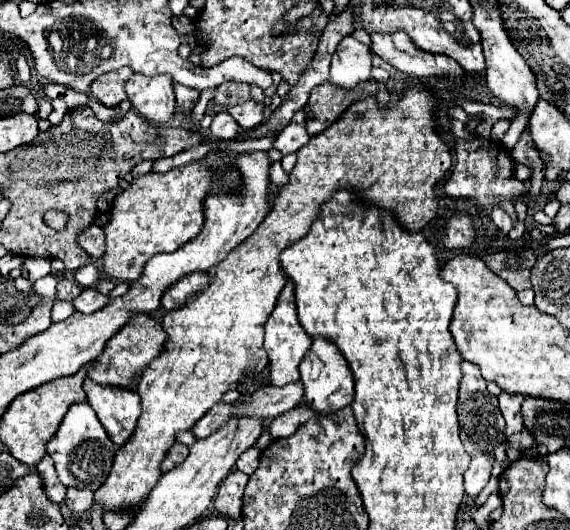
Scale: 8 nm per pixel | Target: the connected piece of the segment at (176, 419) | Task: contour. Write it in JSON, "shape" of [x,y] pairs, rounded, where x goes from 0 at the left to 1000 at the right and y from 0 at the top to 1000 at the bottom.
{"shape":[[[746,157],[718,160],[689,202],[665,202],[658,183],[640,183],[623,191],[581,240],[546,258],[546,266],[521,285],[521,311],[507,330],[507,349],[489,360],[468,413],[454,425],[454,432],[423,462],[416,462],[381,504],[363,511],[367,526],[374,530],[360,549],[353,549],[353,557],[342,557],[342,564],[332,564],[325,579],[304,583],[289,594],[286,621],[293,625],[293,662],[286,662],[279,677],[268,677],[247,708],[240,730],[247,745],[247,783],[240,791],[240,806],[226,832],[205,847],[191,900],[167,926],[167,949],[177,949],[184,964],[216,957],[223,960],[247,949],[282,900],[279,877],[289,862],[289,851],[307,836],[307,821],[314,813],[332,813],[349,787],[356,787],[356,779],[384,760],[388,749],[426,715],[426,704],[458,704],[468,692],[472,677],[461,662],[461,613],[486,572],[493,542],[500,538],[500,519],[489,504],[489,481],[500,466],[539,443],[549,413],[556,413],[556,398],[591,357],[619,353],[637,372],[637,383],[682,398],[689,394],[700,421],[728,440],[767,406],[770,372],[763,353],[791,319],[795,296],[791,277],[767,247],[763,206],[767,187],[756,179],[756,164]]]}

